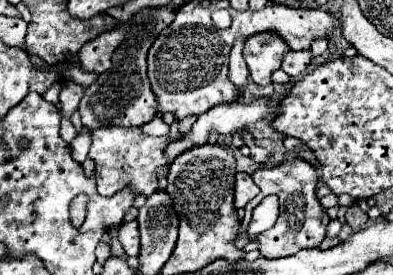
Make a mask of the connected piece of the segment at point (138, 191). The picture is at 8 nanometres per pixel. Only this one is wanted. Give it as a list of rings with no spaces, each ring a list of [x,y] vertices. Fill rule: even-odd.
[[[102,127],[92,131],[92,147],[88,157],[96,163],[96,185],[98,185],[98,193],[105,197],[112,197],[116,191],[122,191],[124,187],[130,187],[130,191],[134,195],[152,195],[154,191],[158,191],[158,179],[156,179],[156,169],[166,165],[166,147],[172,141],[182,139],[182,133],[172,139],[172,137],[152,137],[152,135],[144,135],[140,129],[126,129],[126,127]]]

